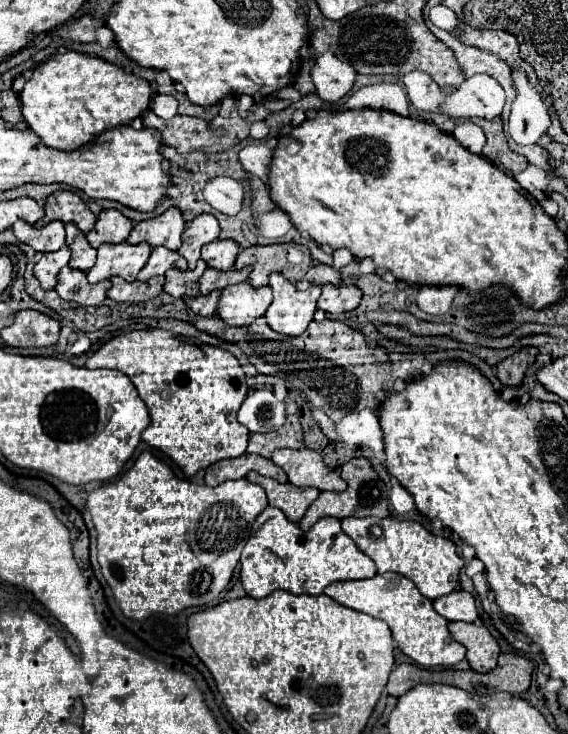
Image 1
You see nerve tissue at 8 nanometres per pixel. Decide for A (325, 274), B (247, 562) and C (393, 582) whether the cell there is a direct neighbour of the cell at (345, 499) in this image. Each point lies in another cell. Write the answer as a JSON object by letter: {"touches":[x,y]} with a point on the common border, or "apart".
{"A":"apart","B":{"touches":[317,521]},"C":"apart"}

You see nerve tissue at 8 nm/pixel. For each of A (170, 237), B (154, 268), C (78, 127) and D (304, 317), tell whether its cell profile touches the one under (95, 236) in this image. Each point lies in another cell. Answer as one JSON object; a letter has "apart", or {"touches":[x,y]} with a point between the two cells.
{"A":{"touches":[130,231]},"B":"apart","C":"apart","D":"apart"}

